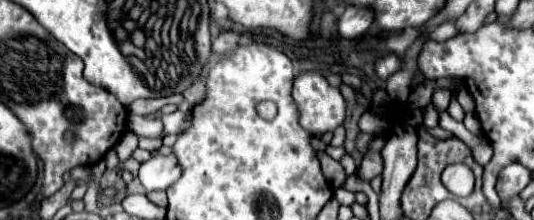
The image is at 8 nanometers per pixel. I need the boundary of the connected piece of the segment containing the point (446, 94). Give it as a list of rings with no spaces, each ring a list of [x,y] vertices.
[[[436,89],[434,91],[434,97],[432,97],[432,105],[438,113],[446,111],[448,109],[448,103],[450,103],[450,91],[448,89]]]

